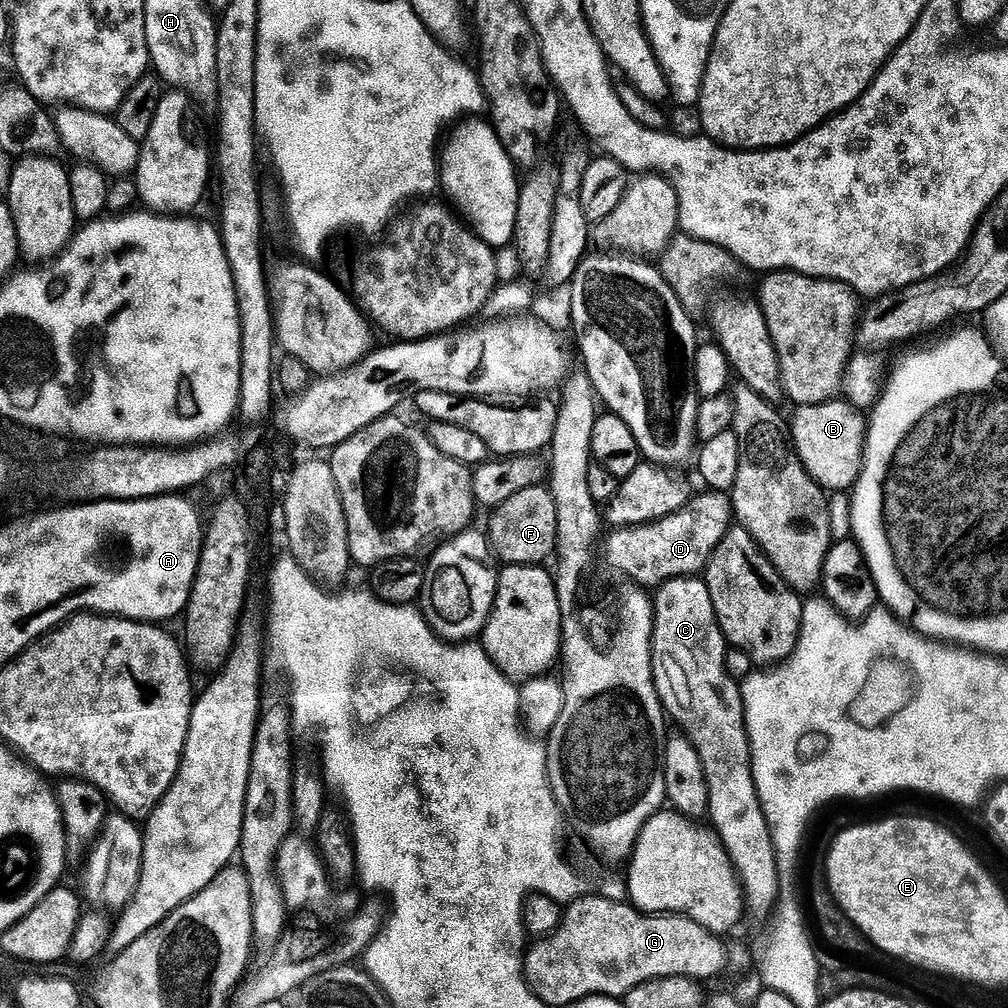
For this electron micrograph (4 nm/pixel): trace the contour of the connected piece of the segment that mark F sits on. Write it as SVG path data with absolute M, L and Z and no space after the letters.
M533 486L514 493L491 513L492 521L486 527L490 548L504 559L505 565L540 566L553 559L558 534L558 511L547 487Z

